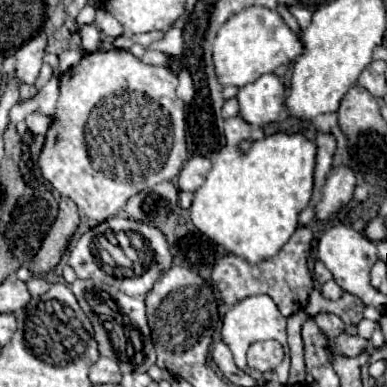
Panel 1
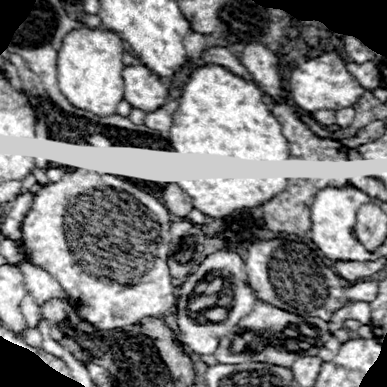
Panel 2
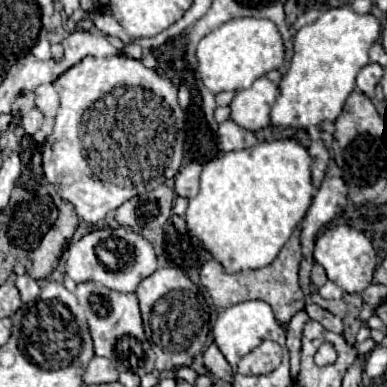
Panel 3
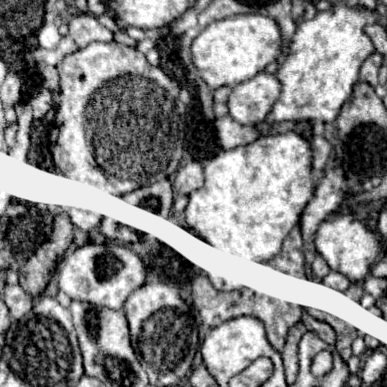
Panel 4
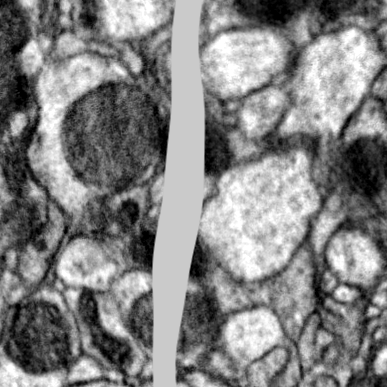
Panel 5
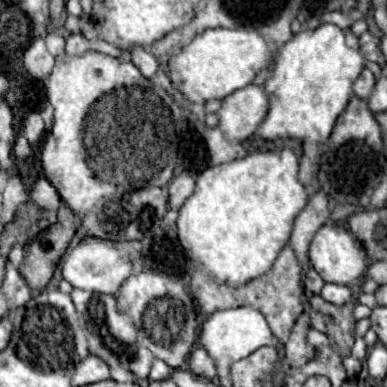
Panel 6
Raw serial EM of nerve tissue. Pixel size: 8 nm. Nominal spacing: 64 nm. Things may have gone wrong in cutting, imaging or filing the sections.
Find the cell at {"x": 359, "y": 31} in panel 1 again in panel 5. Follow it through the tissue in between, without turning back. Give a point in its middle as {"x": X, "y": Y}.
{"x": 336, "y": 72}

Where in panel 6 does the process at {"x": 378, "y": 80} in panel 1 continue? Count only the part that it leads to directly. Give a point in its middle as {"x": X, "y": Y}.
{"x": 364, "y": 83}

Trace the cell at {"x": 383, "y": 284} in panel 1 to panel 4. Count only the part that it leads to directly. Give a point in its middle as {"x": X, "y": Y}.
{"x": 378, "y": 287}

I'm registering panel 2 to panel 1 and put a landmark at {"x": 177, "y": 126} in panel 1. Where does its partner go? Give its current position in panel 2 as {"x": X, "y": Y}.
{"x": 126, "y": 189}

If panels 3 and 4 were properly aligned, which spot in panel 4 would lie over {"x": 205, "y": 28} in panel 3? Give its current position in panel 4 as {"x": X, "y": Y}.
{"x": 208, "y": 20}

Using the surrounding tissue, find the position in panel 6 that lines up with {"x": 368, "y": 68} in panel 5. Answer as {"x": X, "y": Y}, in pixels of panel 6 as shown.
{"x": 348, "y": 66}

